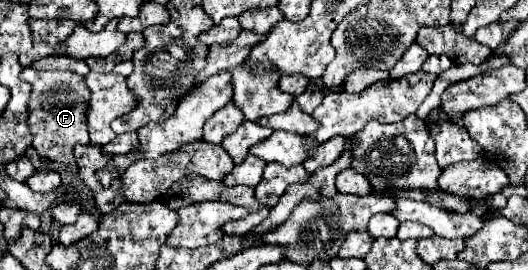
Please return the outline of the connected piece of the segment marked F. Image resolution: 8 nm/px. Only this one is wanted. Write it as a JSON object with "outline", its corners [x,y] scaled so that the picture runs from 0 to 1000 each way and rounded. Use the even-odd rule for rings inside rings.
{"outline":[[[59,248],[44,256],[40,293],[59,307],[59,367],[55,367],[55,478],[63,485],[63,544],[78,552],[70,559],[81,589],[97,589],[108,604],[134,611],[142,604],[138,552],[146,530],[165,537],[169,530],[169,485],[165,485],[165,374],[169,374],[169,330],[161,307],[161,285],[134,270],[134,263],[66,263]]]}

